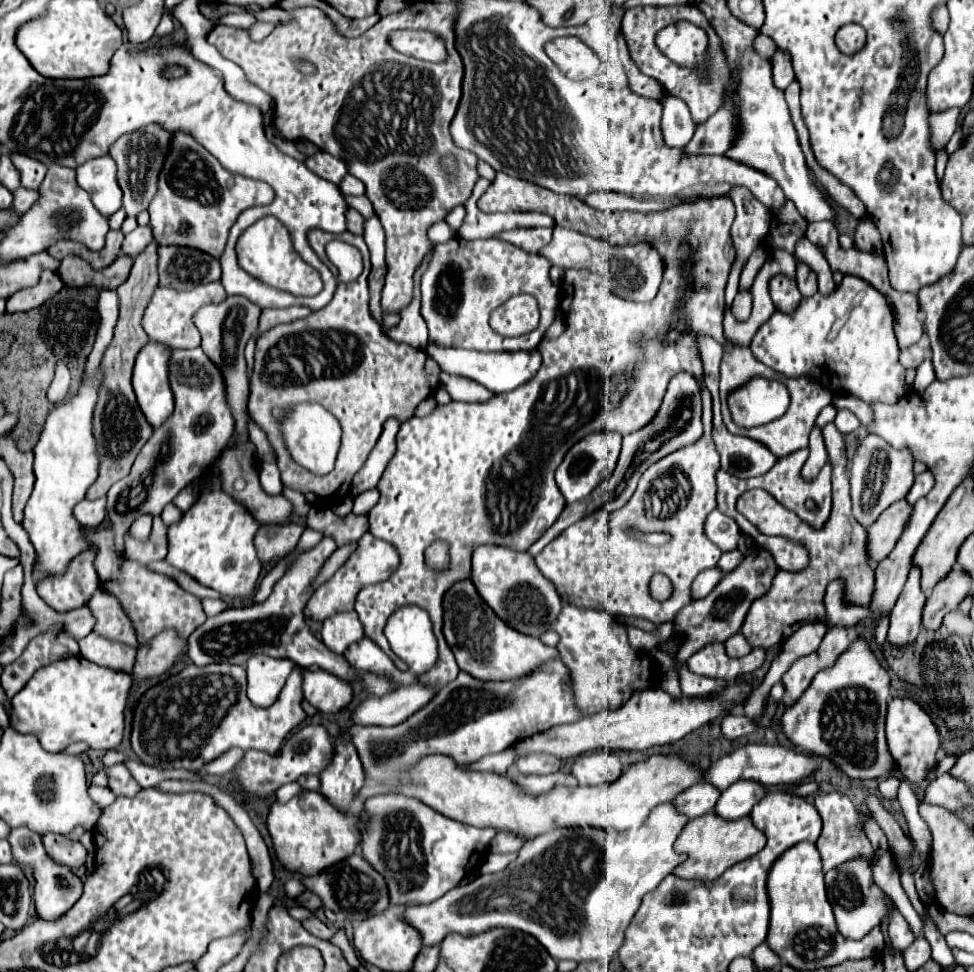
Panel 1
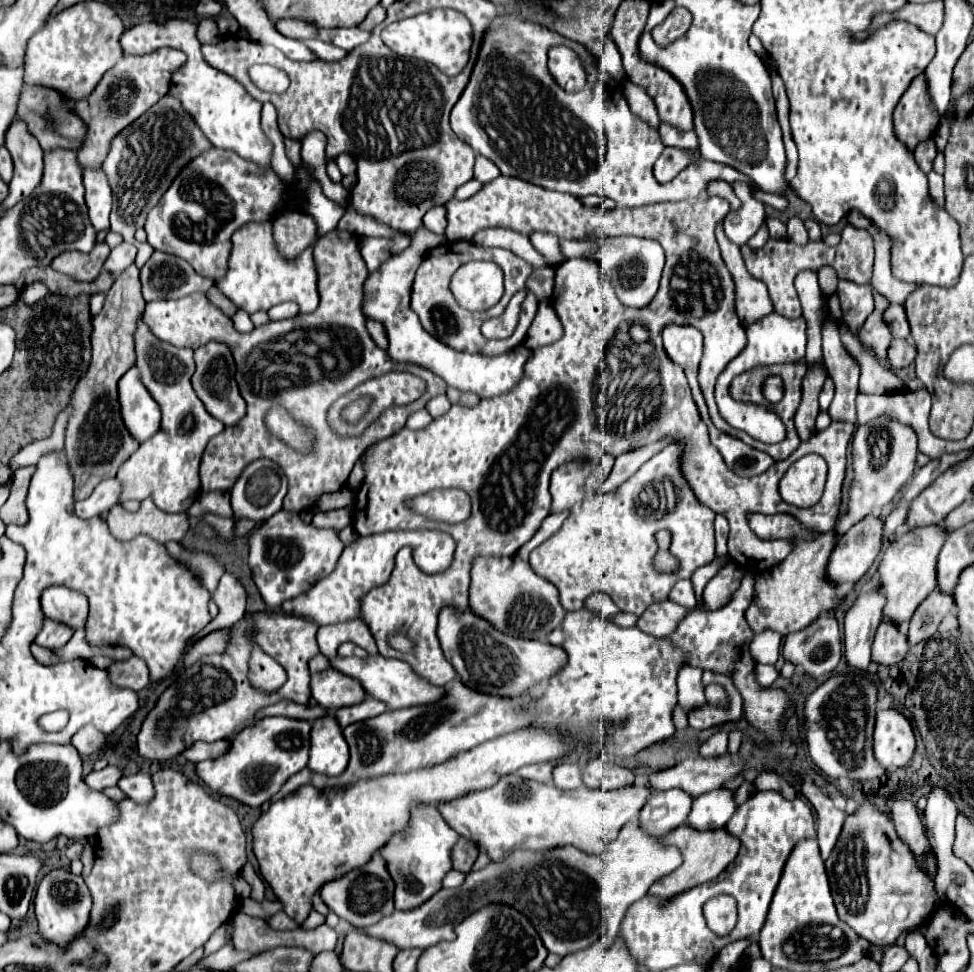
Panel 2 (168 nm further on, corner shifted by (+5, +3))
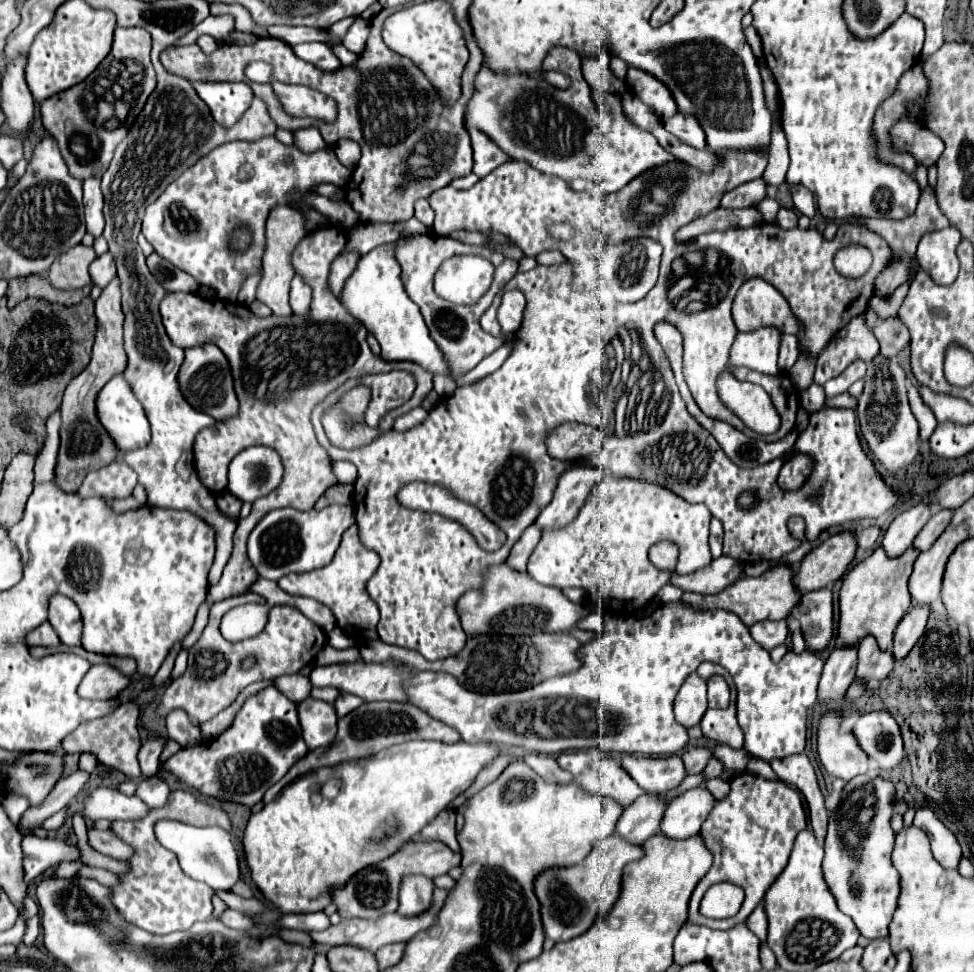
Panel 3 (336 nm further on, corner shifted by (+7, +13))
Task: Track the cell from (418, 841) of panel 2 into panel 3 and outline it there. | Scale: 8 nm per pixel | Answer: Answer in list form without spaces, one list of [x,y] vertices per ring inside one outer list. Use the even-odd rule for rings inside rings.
[[[406,876],[400,886],[400,916],[418,916],[418,912],[426,912],[430,908],[434,882],[424,876]]]

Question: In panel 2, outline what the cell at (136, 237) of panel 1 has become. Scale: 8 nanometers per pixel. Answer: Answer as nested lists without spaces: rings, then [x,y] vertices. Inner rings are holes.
[[[122,242],[110,252],[108,260],[104,262],[104,270],[108,270],[110,274],[116,276],[122,270],[126,270],[134,262],[134,258],[136,258],[136,248],[130,242]]]

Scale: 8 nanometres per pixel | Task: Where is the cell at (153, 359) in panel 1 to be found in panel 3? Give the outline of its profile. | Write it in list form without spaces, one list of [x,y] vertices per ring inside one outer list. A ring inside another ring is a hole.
[[[114,376],[96,396],[96,412],[98,412],[98,420],[104,424],[106,432],[110,432],[110,438],[114,440],[114,444],[120,448],[122,452],[128,450],[138,450],[144,448],[150,442],[150,424],[148,418],[144,414],[142,404],[138,404],[136,396],[132,394],[128,382],[124,380],[124,376]]]

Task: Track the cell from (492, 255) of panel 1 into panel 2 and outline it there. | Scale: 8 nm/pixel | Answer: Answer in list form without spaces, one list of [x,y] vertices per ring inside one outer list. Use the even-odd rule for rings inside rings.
[[[460,240],[460,242],[444,242],[436,248],[432,248],[426,258],[422,260],[418,272],[416,272],[416,278],[414,278],[414,286],[412,286],[412,310],[418,314],[420,322],[422,322],[422,328],[432,334],[434,338],[438,338],[440,342],[448,344],[450,348],[454,350],[460,350],[460,352],[472,352],[472,354],[504,354],[508,350],[512,350],[514,346],[522,344],[524,338],[526,338],[526,332],[532,324],[532,318],[536,316],[536,310],[538,310],[538,298],[534,296],[534,292],[528,290],[526,286],[526,280],[528,276],[532,274],[532,266],[528,266],[528,262],[522,262],[522,258],[516,258],[516,254],[512,254],[510,250],[504,250],[504,248],[484,248],[484,246],[476,246],[474,242],[470,240]],[[472,260],[492,260],[496,262],[502,272],[504,272],[504,296],[500,298],[500,302],[488,310],[480,310],[480,312],[472,312],[472,310],[464,310],[452,290],[450,290],[450,282],[452,282],[452,274],[466,262],[472,262]],[[518,290],[526,290],[526,300],[522,304],[522,314],[520,314],[520,324],[516,326],[514,334],[510,338],[504,338],[504,340],[488,340],[482,336],[480,332],[480,326],[484,320],[492,318],[492,316],[500,316],[508,304],[508,300],[518,292]]]

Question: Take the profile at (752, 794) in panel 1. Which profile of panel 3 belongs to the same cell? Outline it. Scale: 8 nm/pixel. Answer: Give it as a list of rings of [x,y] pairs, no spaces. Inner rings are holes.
[[[692,788],[676,796],[664,812],[660,832],[670,840],[684,840],[696,836],[702,822],[714,806],[714,796],[704,788]]]

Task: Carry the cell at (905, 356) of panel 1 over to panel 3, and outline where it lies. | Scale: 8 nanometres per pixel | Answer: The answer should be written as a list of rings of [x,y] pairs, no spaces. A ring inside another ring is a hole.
[[[900,318],[880,320],[874,328],[874,336],[880,342],[880,354],[894,358],[904,346],[910,344],[910,332]]]

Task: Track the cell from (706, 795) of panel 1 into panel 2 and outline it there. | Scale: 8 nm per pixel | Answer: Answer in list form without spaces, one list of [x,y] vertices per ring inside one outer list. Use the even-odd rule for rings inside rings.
[[[684,790],[656,792],[640,810],[640,824],[646,832],[664,836],[684,824],[688,810],[692,810],[692,802],[692,794],[684,794]]]

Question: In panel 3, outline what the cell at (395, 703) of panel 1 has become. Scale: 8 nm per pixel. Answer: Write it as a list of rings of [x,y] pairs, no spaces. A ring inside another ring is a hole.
[[[340,694],[338,700],[334,702],[334,708],[336,708],[338,716],[342,718],[342,716],[346,716],[348,712],[352,712],[354,708],[358,708],[362,702],[364,702],[364,700],[358,698],[358,696],[354,696],[354,694]]]

